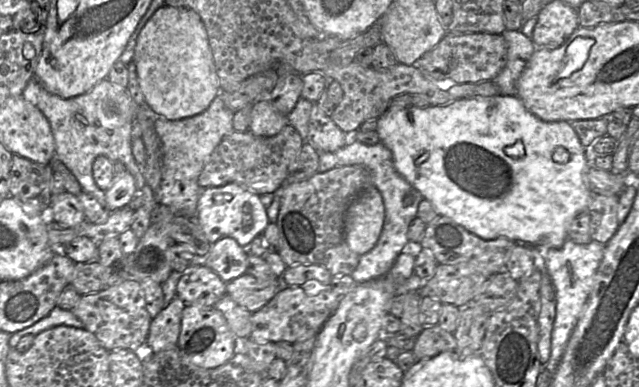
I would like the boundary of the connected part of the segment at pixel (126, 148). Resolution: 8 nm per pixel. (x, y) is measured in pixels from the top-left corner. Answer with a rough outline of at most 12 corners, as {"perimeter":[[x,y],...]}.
{"perimeter":[[33,77],[22,96],[48,119],[56,157],[105,206],[99,155],[122,162],[132,153],[138,105],[105,78],[63,98]]}

